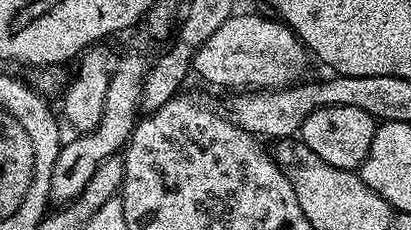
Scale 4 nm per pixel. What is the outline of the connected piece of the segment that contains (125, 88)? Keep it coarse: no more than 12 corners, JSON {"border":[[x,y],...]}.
{"border":[[150,59],[115,60],[101,123],[63,144],[48,194],[74,202],[127,148]]}

